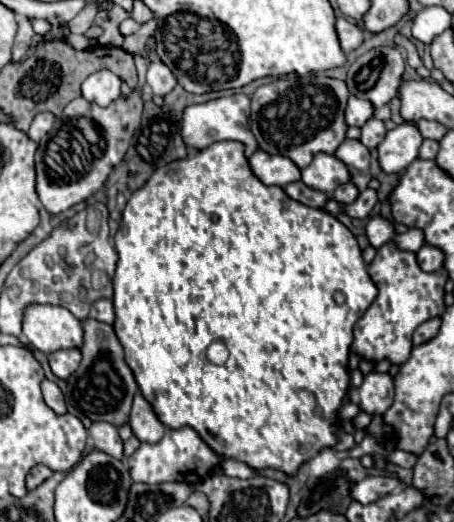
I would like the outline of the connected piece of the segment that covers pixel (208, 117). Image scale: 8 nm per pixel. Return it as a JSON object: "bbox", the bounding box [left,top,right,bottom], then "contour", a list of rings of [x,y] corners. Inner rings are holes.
{"bbox":[183,93,257,157],"contour":[[[243,93],[231,97],[219,97],[203,105],[191,105],[183,113],[183,139],[187,147],[205,149],[217,141],[241,141],[247,149],[245,155],[251,157],[257,151],[257,141],[249,129],[249,97]]]}

